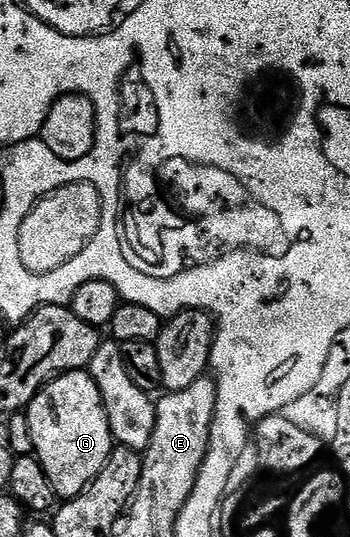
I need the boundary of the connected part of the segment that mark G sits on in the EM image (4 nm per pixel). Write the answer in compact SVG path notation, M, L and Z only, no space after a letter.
M87 371L65 372L48 381L28 403L26 415L34 438L34 455L39 460L50 486L61 501L73 500L87 490L106 466L114 447L110 422L102 406L102 394Z

